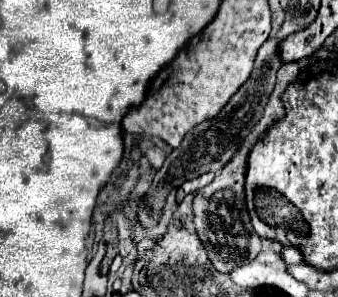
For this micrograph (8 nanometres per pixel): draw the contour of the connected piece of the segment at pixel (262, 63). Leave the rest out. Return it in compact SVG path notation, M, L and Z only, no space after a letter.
M266 41L260 49L258 49L258 55L256 55L256 61L254 61L254 71L250 75L250 79L238 89L238 93L228 101L228 105L222 109L222 113L206 123L200 123L198 127L194 127L186 139L182 141L182 145L178 149L174 149L164 165L156 171L154 175L154 181L148 189L148 193L140 199L138 203L138 221L144 229L152 229L158 225L160 217L162 217L162 211L164 211L164 205L166 205L166 197L172 189L176 189L178 185L182 185L188 175L194 175L194 177L200 177L202 173L218 173L228 161L230 157L234 155L234 151L240 147L242 139L250 133L250 127L254 127L254 123L262 117L262 111L264 111L264 105L266 105L266 99L270 95L270 91L274 89L274 83L276 83L276 71L278 67L282 65L282 61L278 59L278 53L276 53L276 43L270 43Z

